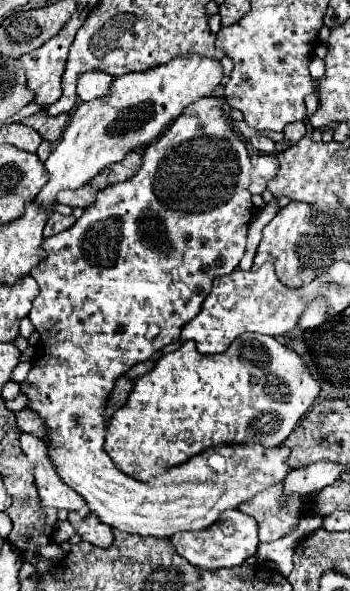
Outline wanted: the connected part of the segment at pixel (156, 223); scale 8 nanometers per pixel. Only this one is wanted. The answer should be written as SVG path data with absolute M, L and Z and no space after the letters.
M217 95L201 97L185 107L181 117L173 119L157 141L149 143L139 171L133 177L101 189L93 205L85 209L73 227L43 241L47 259L31 271L39 285L39 295L33 301L29 319L35 331L41 333L41 341L31 361L33 367L21 383L21 393L29 401L27 407L43 419L49 459L53 459L63 483L85 499L101 523L113 529L151 537L205 529L213 525L223 511L237 509L239 503L283 481L291 471L287 465L289 449L229 443L207 449L183 465L171 467L159 477L141 483L119 471L103 449L107 429L105 401L115 381L133 365L151 359L153 353L161 351L165 345L179 341L181 329L197 315L197 309L201 309L209 295L213 279L233 273L243 259L247 225L253 219L253 203L247 189L251 181L249 173L249 151L233 133L225 105Z

